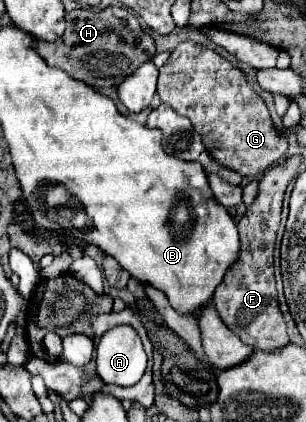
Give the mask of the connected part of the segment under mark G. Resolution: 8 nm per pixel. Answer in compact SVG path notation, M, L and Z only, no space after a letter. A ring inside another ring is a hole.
M194 41L180 43L172 51L168 65L160 67L158 97L162 99L162 103L168 103L176 113L180 113L192 121L194 129L202 135L204 147L222 167L232 169L232 171L240 173L242 177L258 177L286 155L288 137L276 129L266 103L256 95L252 85L246 81L246 73L242 69L234 67L232 61L224 59L220 53L216 53L208 47L202 47Z

